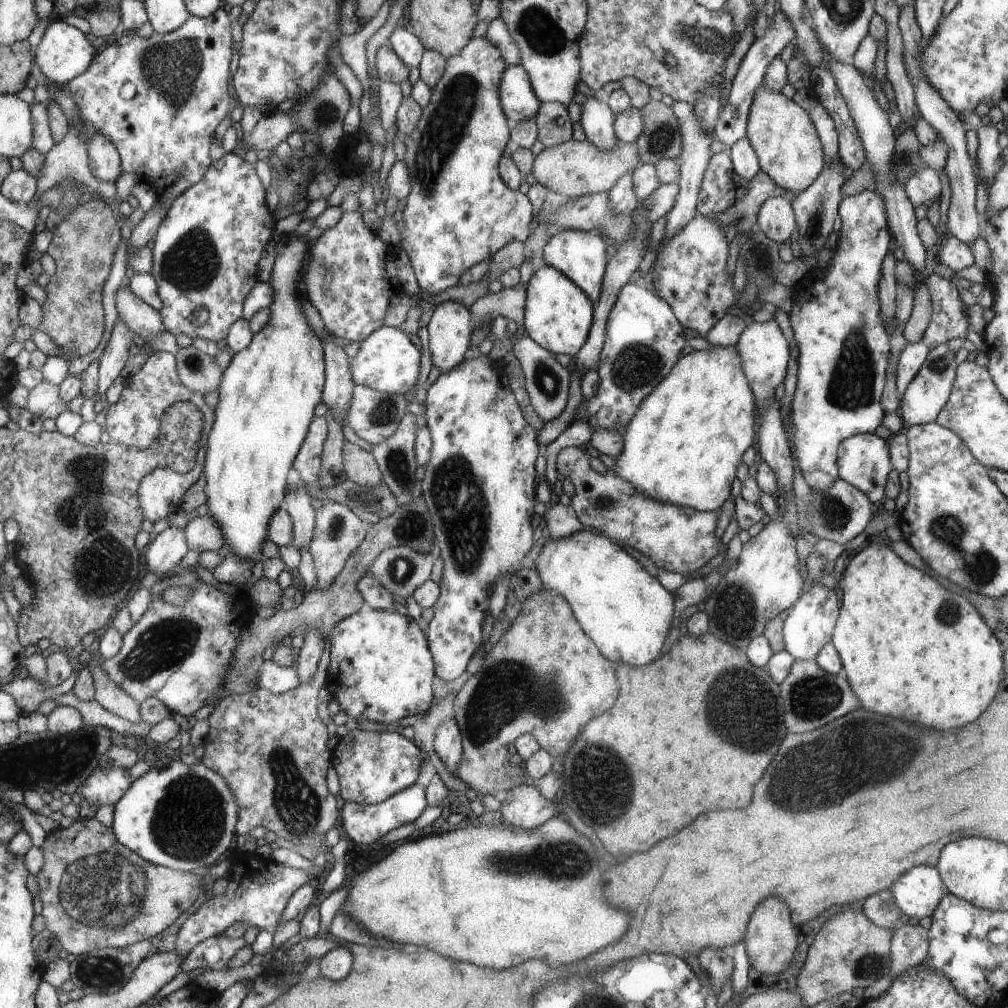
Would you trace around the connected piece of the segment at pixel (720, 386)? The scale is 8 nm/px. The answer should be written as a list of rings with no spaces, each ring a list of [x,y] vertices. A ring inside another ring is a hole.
[[[733,345],[694,350],[679,358],[679,362],[675,362],[675,370],[670,370],[666,376],[639,402],[634,417],[624,426],[622,450],[614,459],[610,472],[627,482],[637,495],[654,502],[695,511],[717,511],[727,498],[743,450],[753,444],[754,394],[743,375],[738,352]]]

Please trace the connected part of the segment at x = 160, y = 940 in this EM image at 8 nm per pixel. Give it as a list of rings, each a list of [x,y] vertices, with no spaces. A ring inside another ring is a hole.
[[[188,910],[179,918],[179,922],[173,922],[168,928],[165,928],[160,934],[138,941],[126,948],[108,947],[107,949],[96,949],[89,953],[84,953],[72,962],[71,980],[75,987],[81,988],[86,994],[93,995],[111,995],[119,993],[129,982],[135,968],[144,960],[158,953],[165,953],[174,950],[174,941],[176,933],[179,931],[181,924],[195,910]]]

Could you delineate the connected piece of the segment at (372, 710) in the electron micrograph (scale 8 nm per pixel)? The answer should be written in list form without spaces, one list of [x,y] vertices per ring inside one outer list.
[[[372,609],[370,612],[352,613],[334,624],[331,633],[331,650],[325,672],[324,685],[328,694],[345,712],[349,722],[358,719],[377,723],[395,723],[399,718],[412,715],[422,717],[431,705],[434,664],[427,640],[419,626],[408,616],[395,612]]]

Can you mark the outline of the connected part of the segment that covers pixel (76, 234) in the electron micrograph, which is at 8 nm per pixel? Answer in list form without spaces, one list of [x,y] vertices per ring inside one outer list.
[[[100,198],[83,204],[55,228],[47,252],[55,258],[58,270],[45,288],[47,299],[42,304],[39,329],[64,351],[56,356],[72,361],[91,354],[101,344],[105,332],[104,290],[126,234],[113,208]]]

